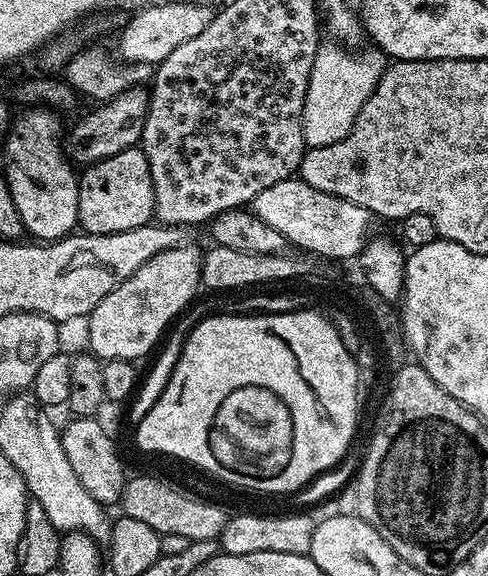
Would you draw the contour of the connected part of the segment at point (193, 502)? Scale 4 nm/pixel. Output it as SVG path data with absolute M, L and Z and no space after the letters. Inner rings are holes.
M137 475L126 478L125 487L121 491L120 510L127 517L135 517L135 521L144 521L161 535L179 533L179 537L187 537L190 541L220 540L227 511L209 499L200 499L165 479L156 479L153 475Z

